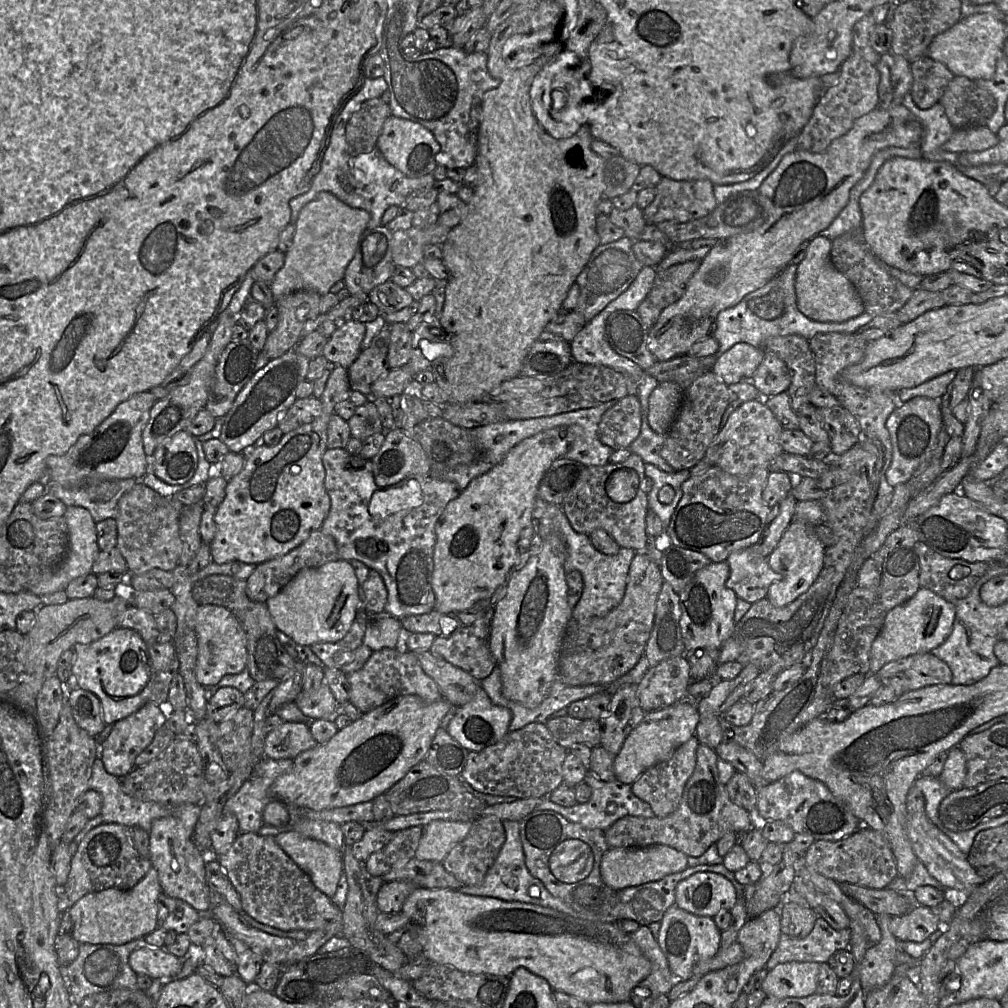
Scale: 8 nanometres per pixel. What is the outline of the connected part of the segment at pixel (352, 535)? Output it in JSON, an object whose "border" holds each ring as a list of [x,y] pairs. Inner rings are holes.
{"border":[[[346,448],[327,449],[323,455],[322,461],[325,468],[324,486],[330,497],[330,510],[322,526],[320,527],[320,530],[323,533],[330,535],[334,538],[338,548],[339,559],[346,561],[358,560],[364,563],[371,570],[375,570],[381,575],[388,593],[387,602],[385,604],[385,612],[387,614],[390,614],[395,618],[401,619],[405,616],[420,615],[432,611],[435,605],[435,594],[433,592],[431,584],[433,572],[433,555],[436,543],[435,526],[439,517],[446,508],[447,504],[453,499],[457,498],[459,494],[462,492],[460,487],[456,483],[440,478],[435,478],[431,475],[415,475],[408,477],[393,486],[387,488],[380,488],[375,484],[374,481],[371,460],[365,459],[362,455],[350,454]],[[368,538],[374,539],[377,542],[384,542],[386,544],[386,550],[384,552],[379,553],[376,556],[367,556],[362,552],[358,551],[355,546],[356,542],[360,539]]]}

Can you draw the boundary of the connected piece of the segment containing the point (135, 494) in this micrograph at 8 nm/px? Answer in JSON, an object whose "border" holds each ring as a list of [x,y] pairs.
{"border":[[[137,482],[117,505],[116,548],[124,558],[128,574],[140,575],[151,569],[172,571],[178,565],[182,543],[179,536],[179,511],[170,499]]]}

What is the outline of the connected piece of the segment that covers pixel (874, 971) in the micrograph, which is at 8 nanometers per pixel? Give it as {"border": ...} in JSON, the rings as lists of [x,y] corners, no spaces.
{"border":[[[887,914],[877,915],[882,939],[867,950],[859,968],[859,979],[866,994],[884,986],[895,974],[899,941],[890,931],[891,918]]]}

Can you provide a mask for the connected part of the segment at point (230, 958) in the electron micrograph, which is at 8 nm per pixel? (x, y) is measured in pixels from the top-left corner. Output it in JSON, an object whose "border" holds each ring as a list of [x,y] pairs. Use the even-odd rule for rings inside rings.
{"border":[[[217,929],[212,936],[213,941],[205,943],[202,948],[202,962],[222,976],[230,976],[237,973],[237,955],[225,932],[222,929]]]}

